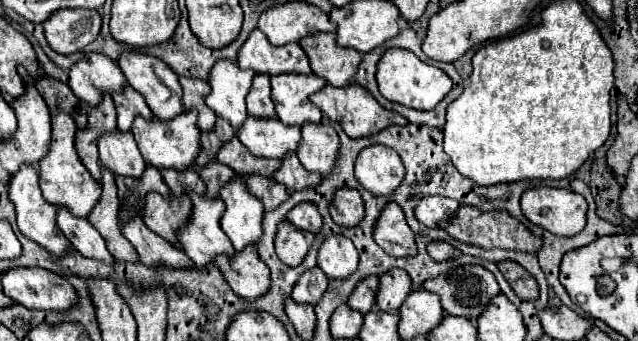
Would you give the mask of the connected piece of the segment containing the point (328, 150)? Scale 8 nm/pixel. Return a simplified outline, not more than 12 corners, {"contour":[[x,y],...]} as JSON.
{"contour":[[302,124],[296,154],[326,176],[340,140],[330,124]]}

